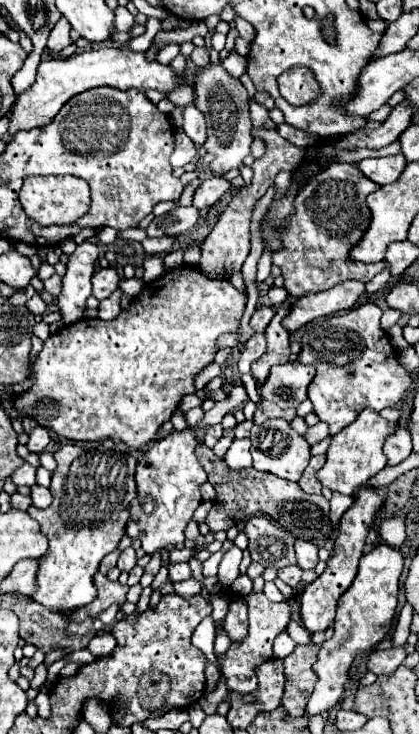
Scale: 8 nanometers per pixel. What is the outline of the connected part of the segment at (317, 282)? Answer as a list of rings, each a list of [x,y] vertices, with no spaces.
[[[331,163],[299,185],[295,211],[285,219],[287,225],[279,229],[283,247],[273,253],[273,265],[281,269],[285,289],[291,297],[327,291],[349,279],[367,283],[383,271],[383,267],[349,263],[347,259],[349,249],[363,237],[363,229],[369,225],[371,213],[365,197],[375,189],[379,189],[379,185],[369,181],[355,163]]]

